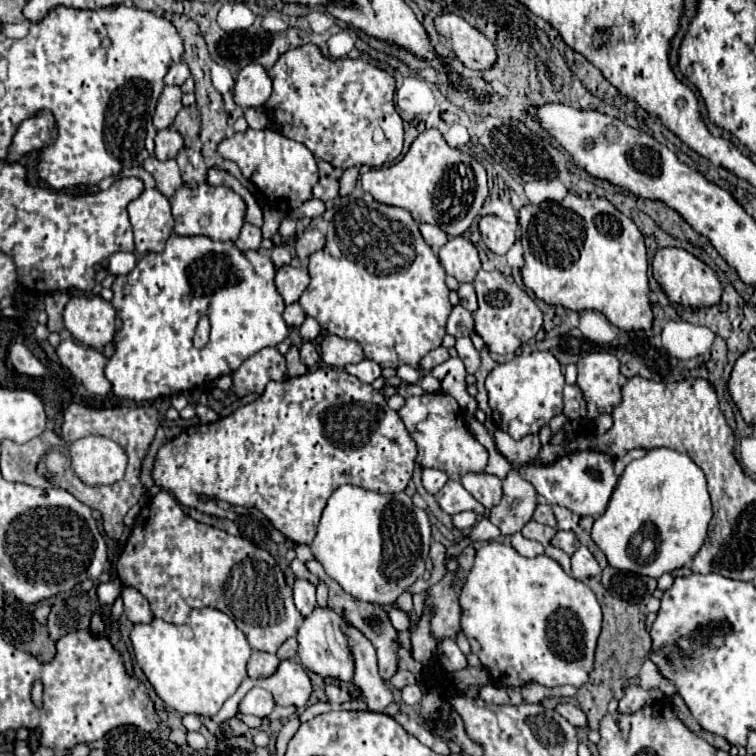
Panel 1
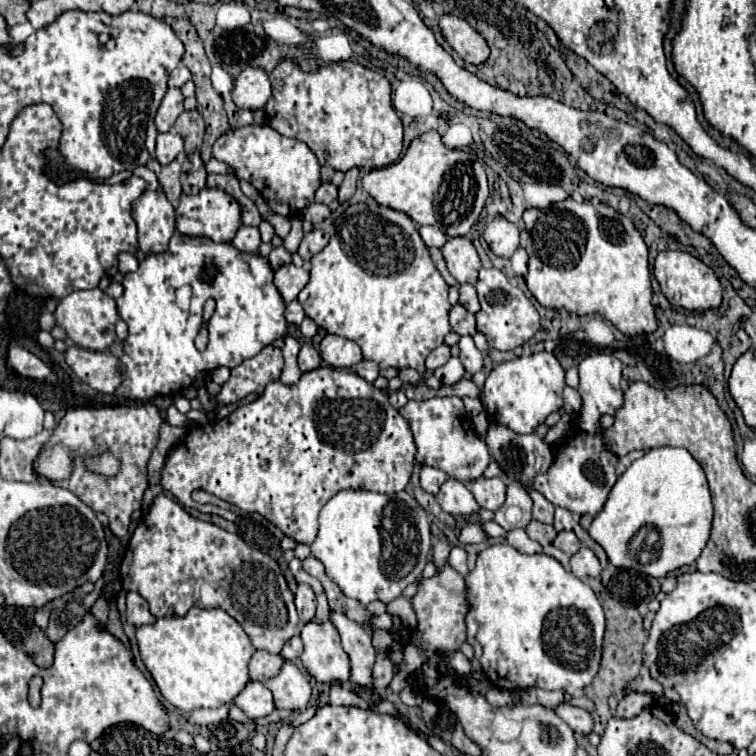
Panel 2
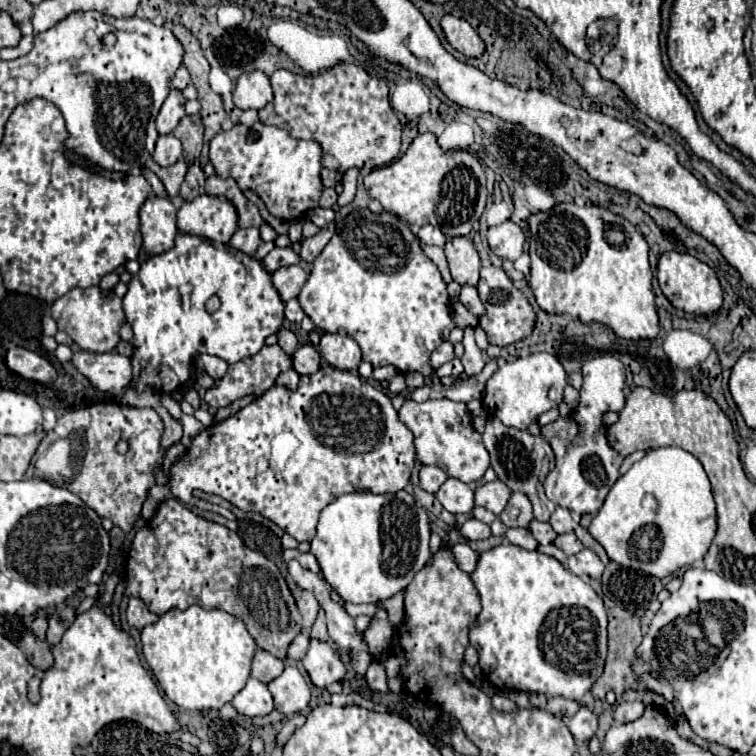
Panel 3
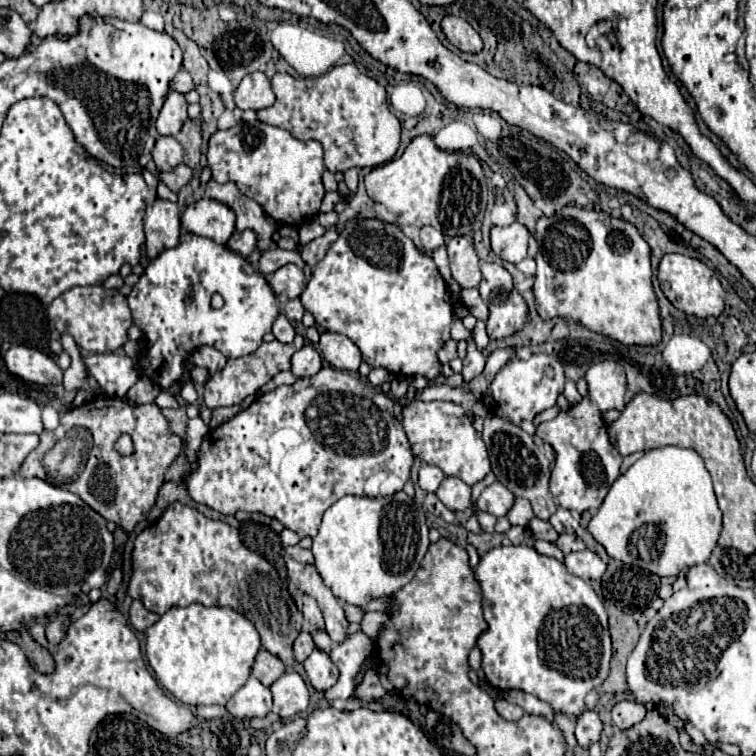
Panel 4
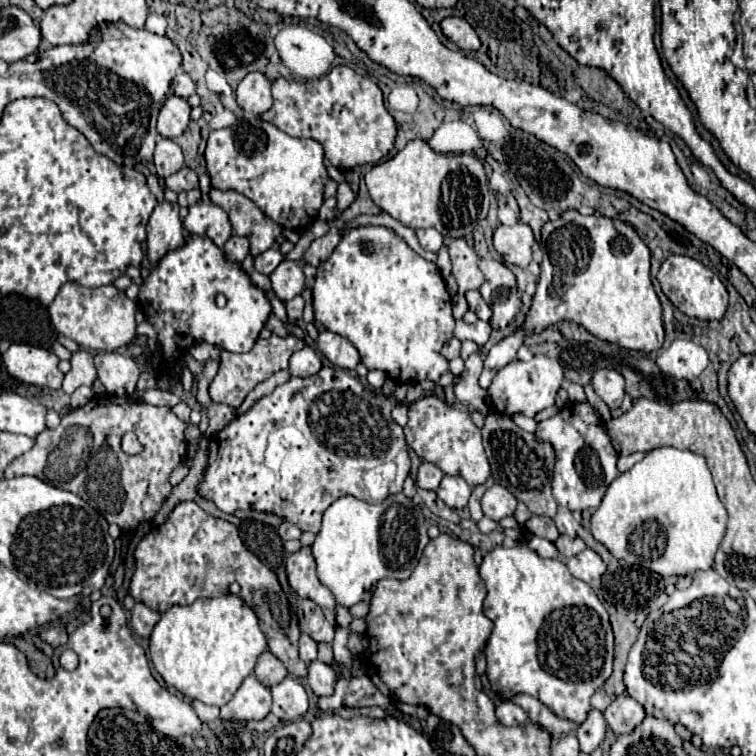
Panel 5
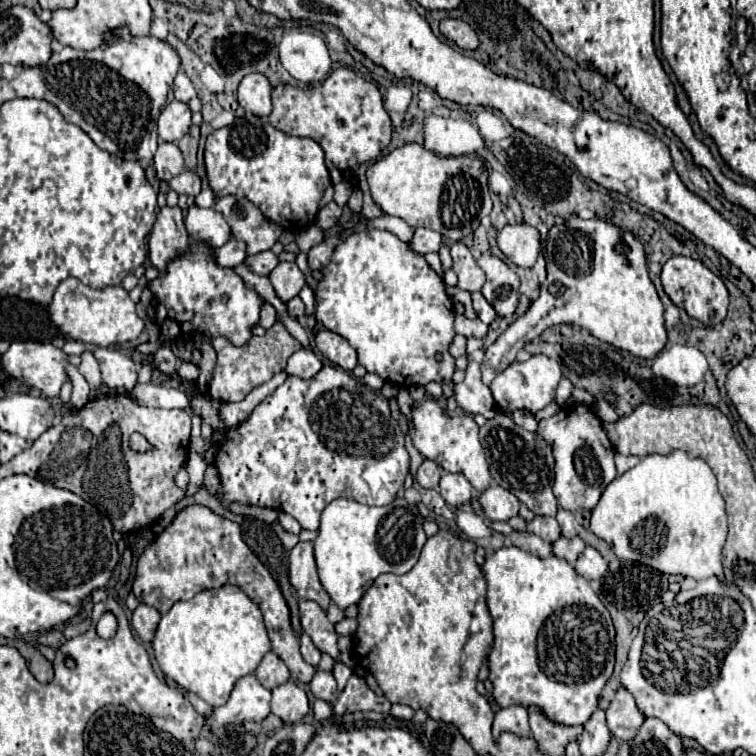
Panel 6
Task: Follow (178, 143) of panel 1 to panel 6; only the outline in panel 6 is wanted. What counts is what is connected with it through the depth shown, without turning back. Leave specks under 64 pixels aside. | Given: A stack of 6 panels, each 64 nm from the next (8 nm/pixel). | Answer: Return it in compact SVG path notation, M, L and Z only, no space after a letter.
M158 142L158 150L154 154L154 168L160 180L172 180L180 172L184 172L184 158L176 144Z

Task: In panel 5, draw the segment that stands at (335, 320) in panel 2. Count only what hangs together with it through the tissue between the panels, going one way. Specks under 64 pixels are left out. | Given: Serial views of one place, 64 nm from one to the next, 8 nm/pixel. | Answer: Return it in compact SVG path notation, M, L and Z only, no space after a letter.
M352 228L348 230L332 256L318 266L312 286L314 320L326 330L348 338L360 352L362 364L368 370L382 370L394 382L416 384L434 380L448 372L448 360L440 354L442 346L452 338L452 298L436 264L418 256L400 236L388 228Z

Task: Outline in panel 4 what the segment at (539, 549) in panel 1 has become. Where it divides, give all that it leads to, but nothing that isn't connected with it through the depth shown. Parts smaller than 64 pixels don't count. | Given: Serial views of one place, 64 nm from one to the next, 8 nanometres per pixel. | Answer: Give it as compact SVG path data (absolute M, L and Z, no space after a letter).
M512 526L512 530L508 530L506 536L510 538L512 544L528 544L528 546L534 544L534 538L528 532L528 528L522 528L522 526Z

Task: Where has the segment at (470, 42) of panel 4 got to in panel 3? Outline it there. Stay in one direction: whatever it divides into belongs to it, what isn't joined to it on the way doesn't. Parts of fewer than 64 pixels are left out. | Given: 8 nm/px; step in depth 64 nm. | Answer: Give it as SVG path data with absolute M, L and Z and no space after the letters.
M444 16L440 24L442 24L446 40L450 42L452 48L456 48L458 52L462 52L468 58L482 56L484 42L466 20L456 18L456 16Z

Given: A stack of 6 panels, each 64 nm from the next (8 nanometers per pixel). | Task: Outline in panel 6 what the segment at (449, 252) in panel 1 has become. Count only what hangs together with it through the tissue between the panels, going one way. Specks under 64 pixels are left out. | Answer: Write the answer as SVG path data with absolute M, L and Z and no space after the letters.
M456 242L450 248L450 254L452 254L452 260L454 260L452 270L456 272L458 277L457 286L460 286L462 290L468 290L468 292L482 290L486 276L484 276L482 268L476 264L468 246L462 244L462 242Z

